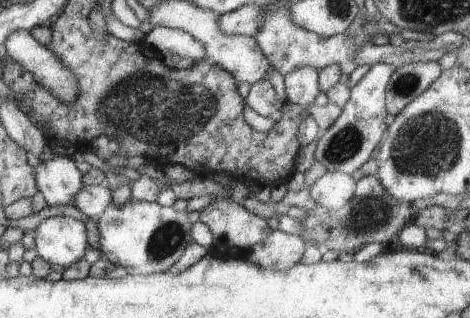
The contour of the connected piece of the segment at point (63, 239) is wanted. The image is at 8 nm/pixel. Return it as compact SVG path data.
M50 217L34 233L38 256L65 269L83 259L89 247L85 223L70 217Z

